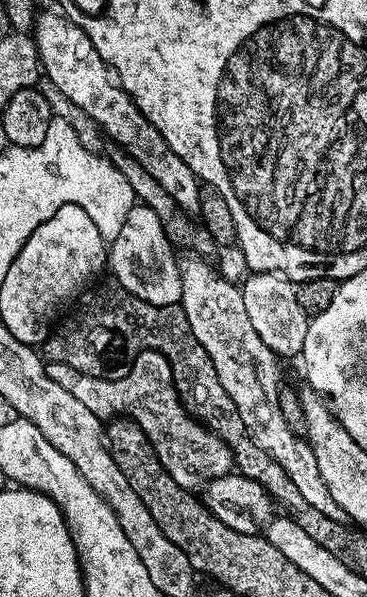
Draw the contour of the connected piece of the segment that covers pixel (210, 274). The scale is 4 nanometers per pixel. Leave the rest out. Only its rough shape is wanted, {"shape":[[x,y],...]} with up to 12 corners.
{"shape":[[179,259],[181,304],[253,441],[297,493],[342,520],[279,408],[280,360],[242,290]]}

